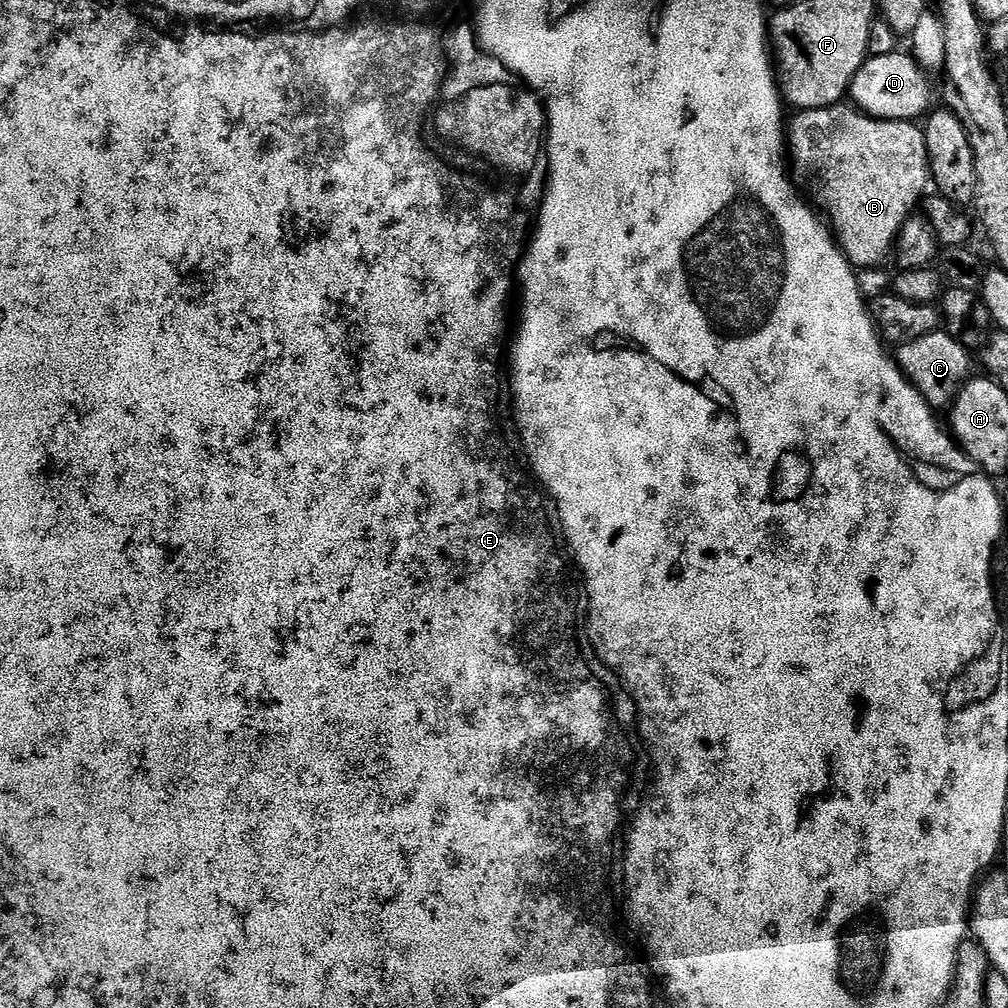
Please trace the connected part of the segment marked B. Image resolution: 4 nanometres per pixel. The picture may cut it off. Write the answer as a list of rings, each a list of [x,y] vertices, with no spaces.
[[[844,102],[829,108],[806,108],[795,115],[786,128],[786,152],[795,179],[808,187],[811,203],[826,217],[850,263],[860,270],[886,263],[893,255],[908,217],[925,199],[928,184],[930,188],[928,147],[923,127],[911,120],[876,120]]]

